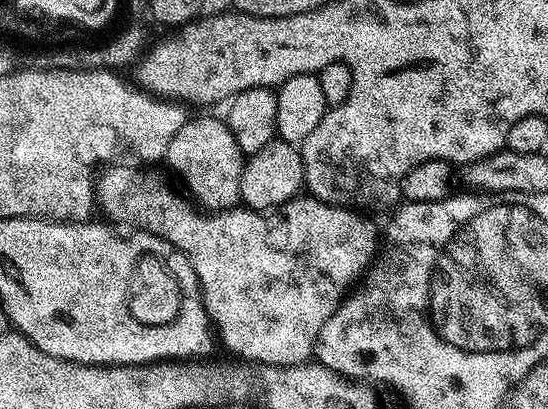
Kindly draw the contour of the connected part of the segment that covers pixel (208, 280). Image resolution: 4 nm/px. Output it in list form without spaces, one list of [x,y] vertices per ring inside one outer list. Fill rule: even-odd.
[[[110,167],[106,172],[99,174],[96,179],[96,203],[110,219],[115,219],[118,223],[131,223],[143,232],[149,233],[159,240],[167,239],[174,247],[179,247],[184,254],[190,258],[190,263],[194,266],[194,275],[198,278],[198,283],[202,286],[201,306],[206,309],[206,316],[210,319],[213,330],[222,338],[222,343],[239,360],[250,359],[251,364],[264,363],[267,367],[291,367],[297,363],[305,363],[314,354],[314,346],[318,340],[320,329],[324,329],[324,321],[336,313],[336,309],[342,304],[351,290],[350,282],[361,280],[365,270],[374,261],[374,256],[380,247],[380,227],[373,223],[373,218],[359,213],[348,207],[334,207],[331,203],[325,203],[313,197],[295,197],[289,199],[283,207],[277,208],[276,213],[263,213],[252,211],[245,206],[239,205],[228,211],[216,211],[213,213],[203,213],[185,194],[173,191],[160,176],[154,171],[141,171],[138,167]]]

